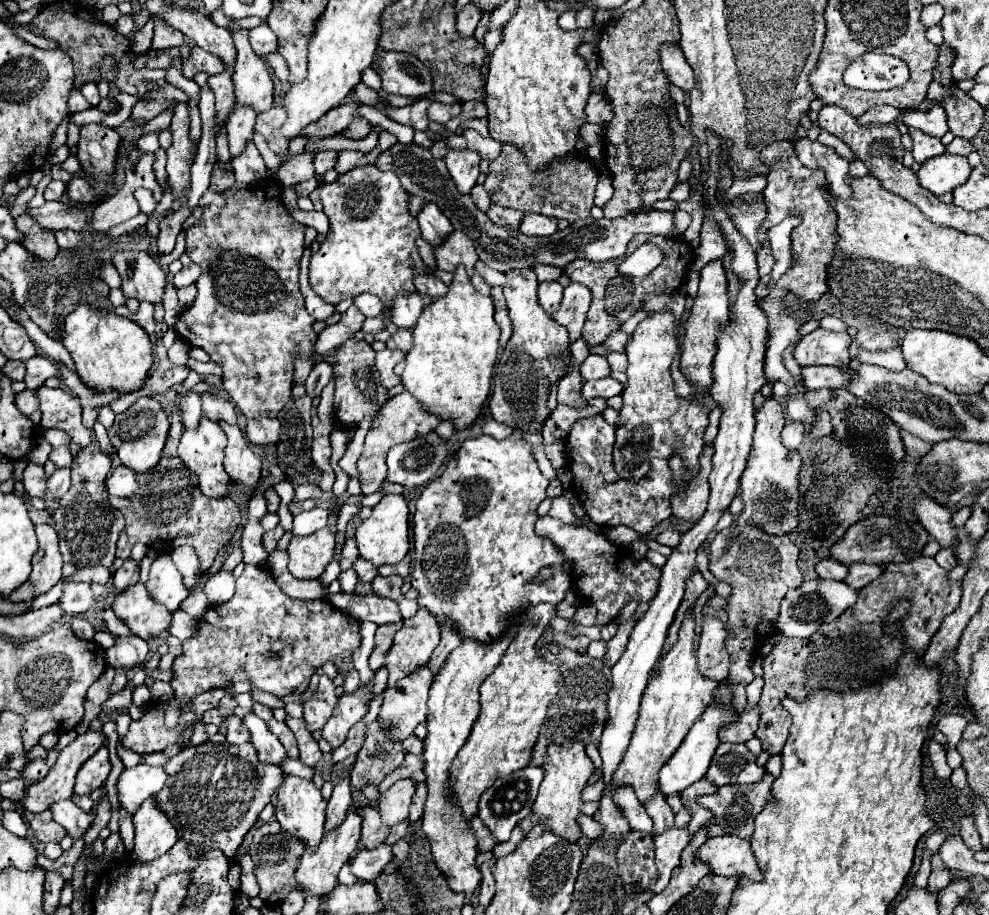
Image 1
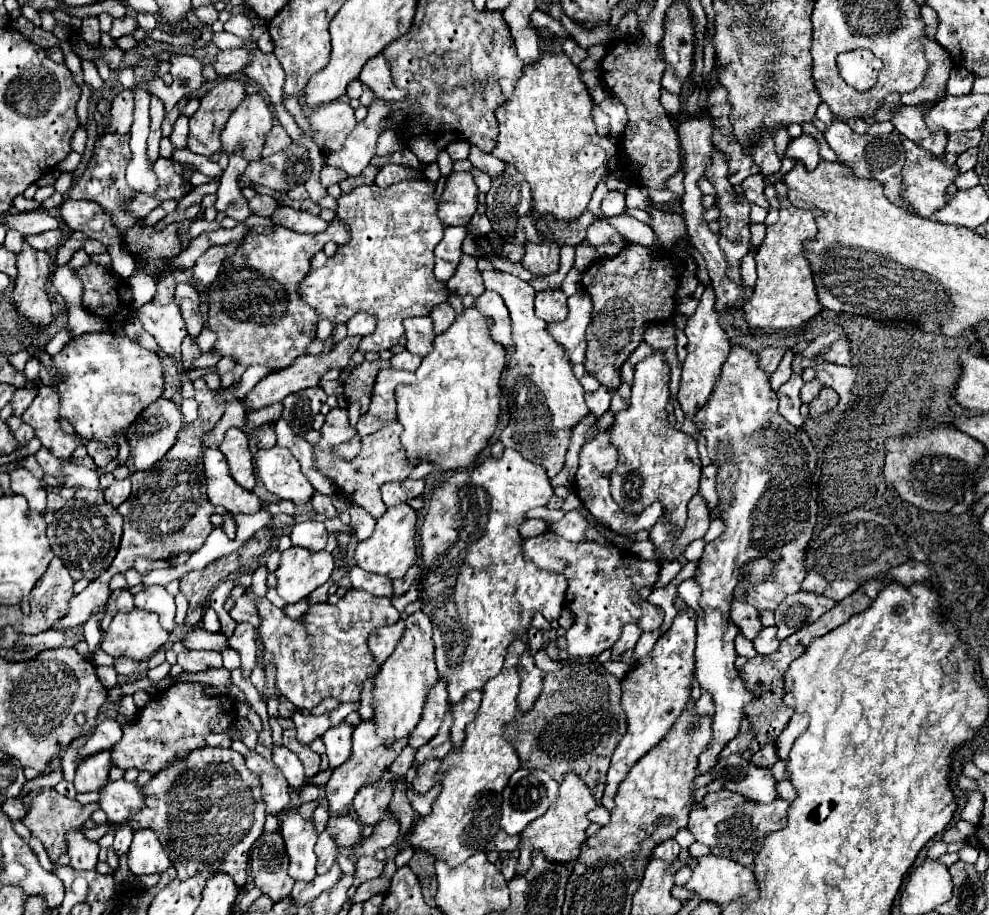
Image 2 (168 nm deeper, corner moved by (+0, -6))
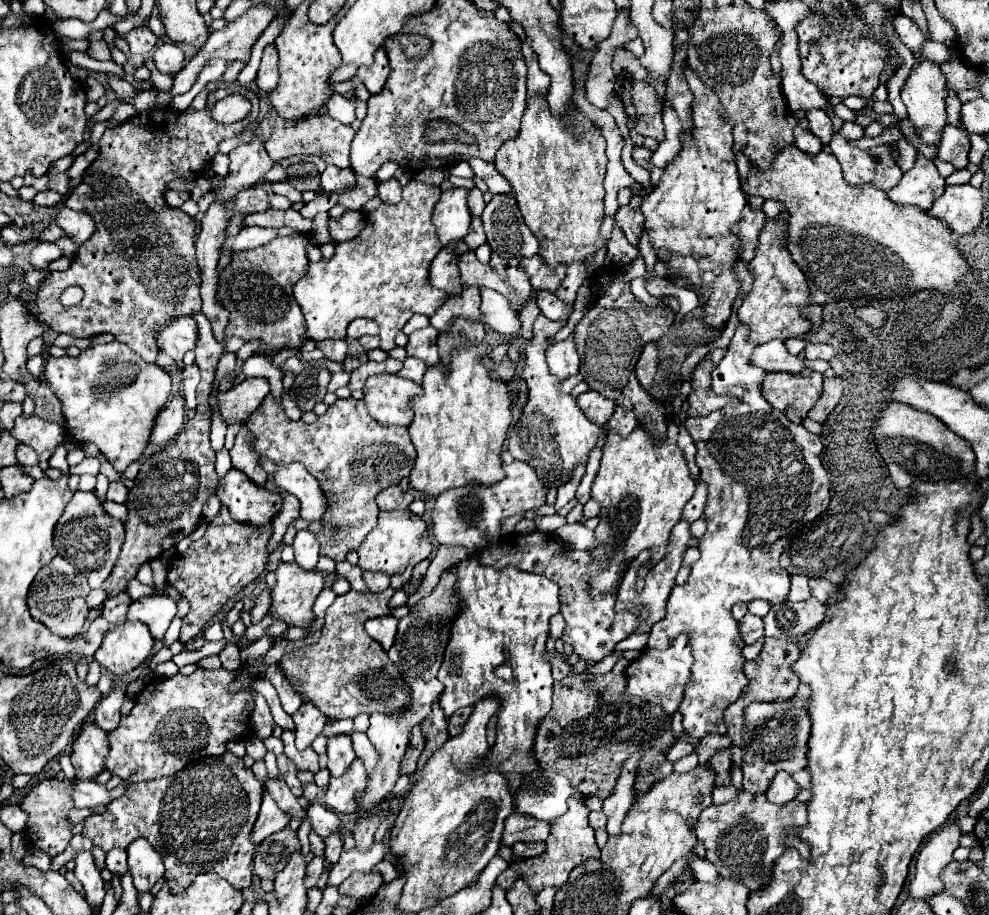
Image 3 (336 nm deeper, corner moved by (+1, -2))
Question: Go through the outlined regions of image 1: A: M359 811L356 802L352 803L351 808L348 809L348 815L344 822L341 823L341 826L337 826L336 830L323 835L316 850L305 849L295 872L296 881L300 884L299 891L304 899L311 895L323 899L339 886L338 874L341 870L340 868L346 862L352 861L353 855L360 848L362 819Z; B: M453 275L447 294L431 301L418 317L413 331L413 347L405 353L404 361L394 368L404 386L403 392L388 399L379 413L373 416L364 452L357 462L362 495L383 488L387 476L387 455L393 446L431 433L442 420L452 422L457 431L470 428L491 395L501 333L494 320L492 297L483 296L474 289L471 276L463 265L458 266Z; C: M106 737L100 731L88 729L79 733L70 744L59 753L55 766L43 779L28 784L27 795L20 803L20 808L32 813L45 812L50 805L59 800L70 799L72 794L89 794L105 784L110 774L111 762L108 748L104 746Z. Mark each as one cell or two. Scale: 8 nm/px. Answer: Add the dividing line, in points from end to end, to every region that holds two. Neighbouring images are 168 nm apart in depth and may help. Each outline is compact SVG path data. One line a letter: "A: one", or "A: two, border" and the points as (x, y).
A: one
B: two, border (404, 390), (429, 413), (436, 415), (441, 420)
C: two, border (103, 745), (77, 770), (73, 785), (75, 792)

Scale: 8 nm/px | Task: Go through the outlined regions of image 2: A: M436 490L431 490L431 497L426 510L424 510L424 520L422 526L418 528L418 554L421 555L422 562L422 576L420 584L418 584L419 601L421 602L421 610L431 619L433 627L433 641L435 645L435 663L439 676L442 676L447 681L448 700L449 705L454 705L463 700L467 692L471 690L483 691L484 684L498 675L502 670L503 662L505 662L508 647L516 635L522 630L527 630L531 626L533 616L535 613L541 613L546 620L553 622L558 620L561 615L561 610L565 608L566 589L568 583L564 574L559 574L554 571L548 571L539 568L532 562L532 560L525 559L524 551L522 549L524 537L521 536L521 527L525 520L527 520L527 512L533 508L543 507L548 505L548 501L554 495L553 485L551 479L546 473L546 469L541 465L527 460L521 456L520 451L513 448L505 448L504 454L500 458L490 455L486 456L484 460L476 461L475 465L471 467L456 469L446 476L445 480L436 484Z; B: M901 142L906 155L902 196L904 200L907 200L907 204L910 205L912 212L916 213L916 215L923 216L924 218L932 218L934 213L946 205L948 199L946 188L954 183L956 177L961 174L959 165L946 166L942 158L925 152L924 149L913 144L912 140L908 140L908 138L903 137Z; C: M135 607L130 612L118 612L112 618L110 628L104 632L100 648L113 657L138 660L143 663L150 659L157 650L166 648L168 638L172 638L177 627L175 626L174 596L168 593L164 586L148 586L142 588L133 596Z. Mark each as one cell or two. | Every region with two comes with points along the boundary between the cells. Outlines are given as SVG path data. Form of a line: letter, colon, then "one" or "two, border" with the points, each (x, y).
A: one
B: one
C: two, border (135, 607), (153, 612), (159, 624), (172, 634)

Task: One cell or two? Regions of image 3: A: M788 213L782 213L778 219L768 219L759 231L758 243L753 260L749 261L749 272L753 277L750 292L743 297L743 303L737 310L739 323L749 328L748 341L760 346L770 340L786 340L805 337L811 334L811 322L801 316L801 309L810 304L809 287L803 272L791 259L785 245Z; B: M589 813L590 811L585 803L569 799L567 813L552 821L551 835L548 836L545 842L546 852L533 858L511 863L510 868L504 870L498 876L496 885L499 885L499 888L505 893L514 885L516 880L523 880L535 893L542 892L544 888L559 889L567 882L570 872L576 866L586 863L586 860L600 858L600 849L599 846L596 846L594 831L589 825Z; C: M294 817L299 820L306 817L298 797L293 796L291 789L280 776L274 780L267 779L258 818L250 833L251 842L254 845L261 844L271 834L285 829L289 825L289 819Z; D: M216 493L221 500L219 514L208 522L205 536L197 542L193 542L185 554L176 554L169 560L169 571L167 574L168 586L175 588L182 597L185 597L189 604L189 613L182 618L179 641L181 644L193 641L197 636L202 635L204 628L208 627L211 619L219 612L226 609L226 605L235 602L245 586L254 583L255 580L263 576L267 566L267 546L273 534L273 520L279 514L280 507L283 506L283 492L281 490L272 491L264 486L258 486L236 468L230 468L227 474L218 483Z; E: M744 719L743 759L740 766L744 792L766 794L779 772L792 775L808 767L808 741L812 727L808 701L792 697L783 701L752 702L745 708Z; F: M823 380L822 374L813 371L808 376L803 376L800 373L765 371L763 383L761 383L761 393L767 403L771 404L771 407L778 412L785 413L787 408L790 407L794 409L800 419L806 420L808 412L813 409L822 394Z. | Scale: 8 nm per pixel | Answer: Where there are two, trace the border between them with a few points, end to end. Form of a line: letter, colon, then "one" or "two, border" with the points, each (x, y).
A: one
B: one
C: two, border (266, 791), (269, 792), (276, 804), (290, 817)
D: two, border (222, 505), (225, 504), (228, 507), (229, 514), (240, 523), (254, 526), (271, 525)
E: one
F: one

